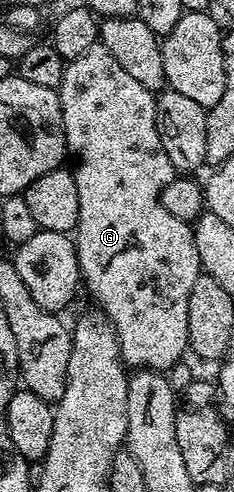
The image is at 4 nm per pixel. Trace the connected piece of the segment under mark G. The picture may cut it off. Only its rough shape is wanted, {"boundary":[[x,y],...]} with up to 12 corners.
{"boundary":[[99,41],[58,94],[80,278],[125,368],[189,350],[202,274],[156,95]]}

